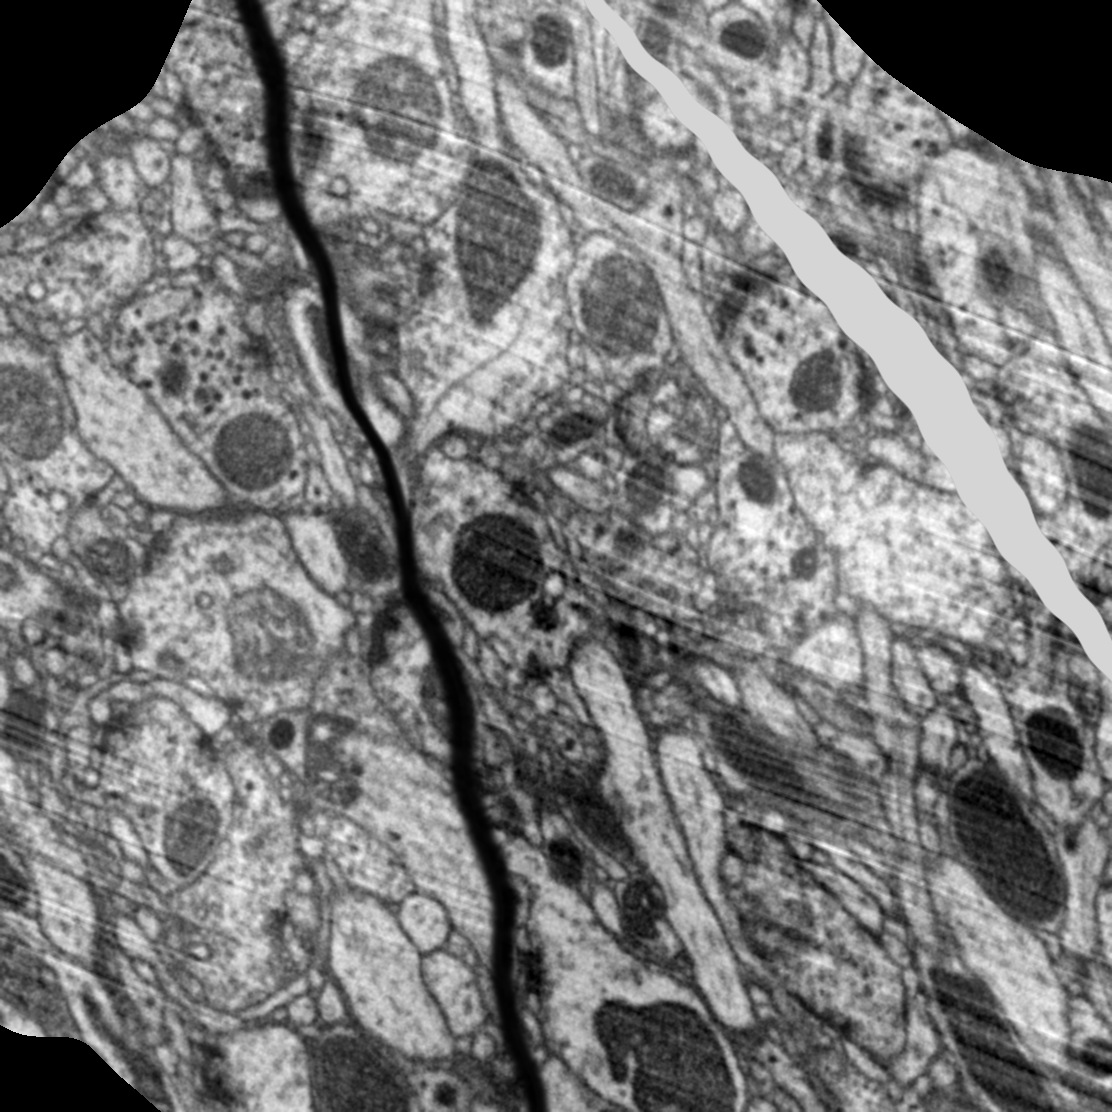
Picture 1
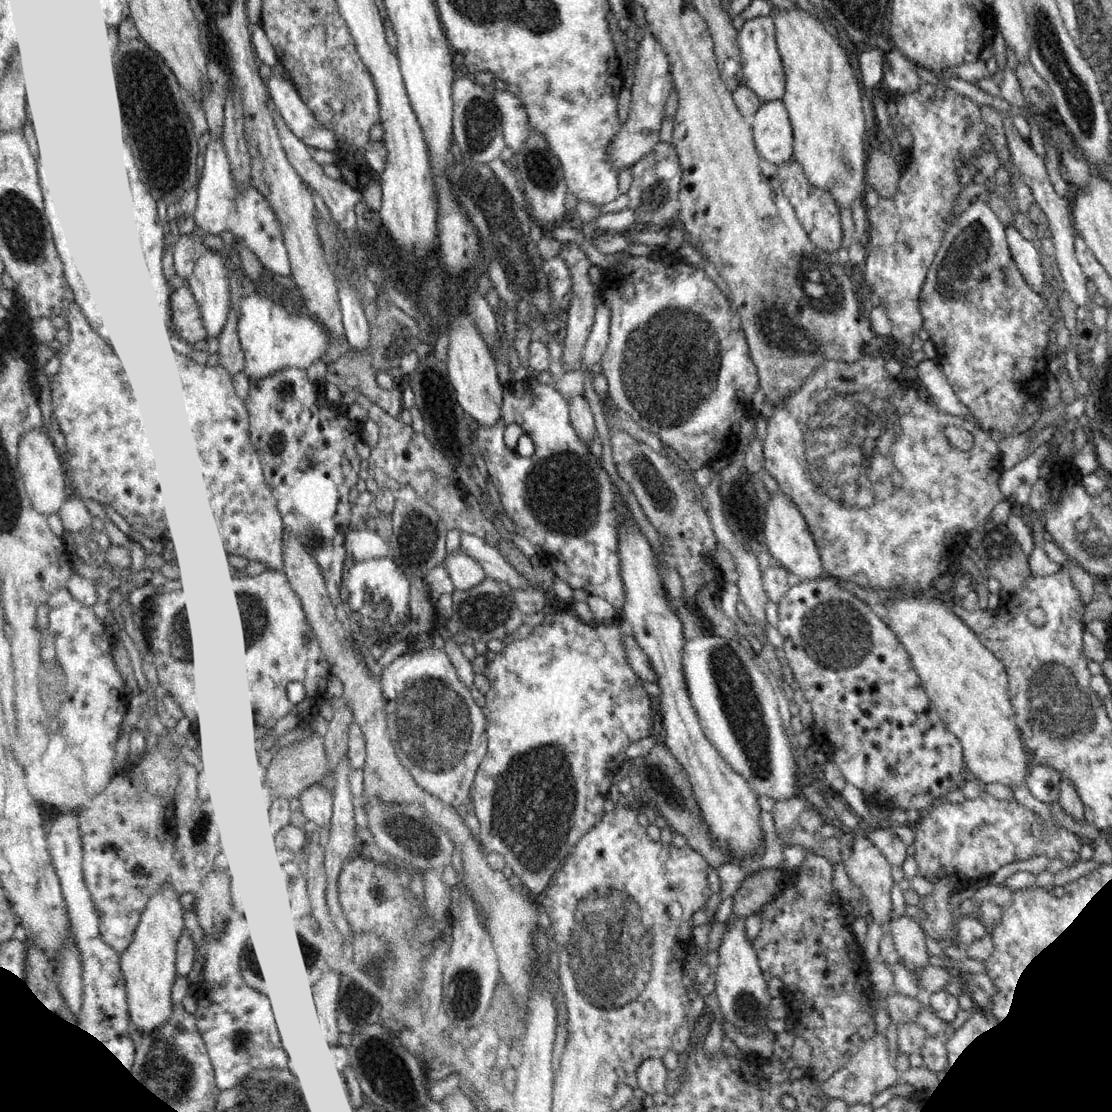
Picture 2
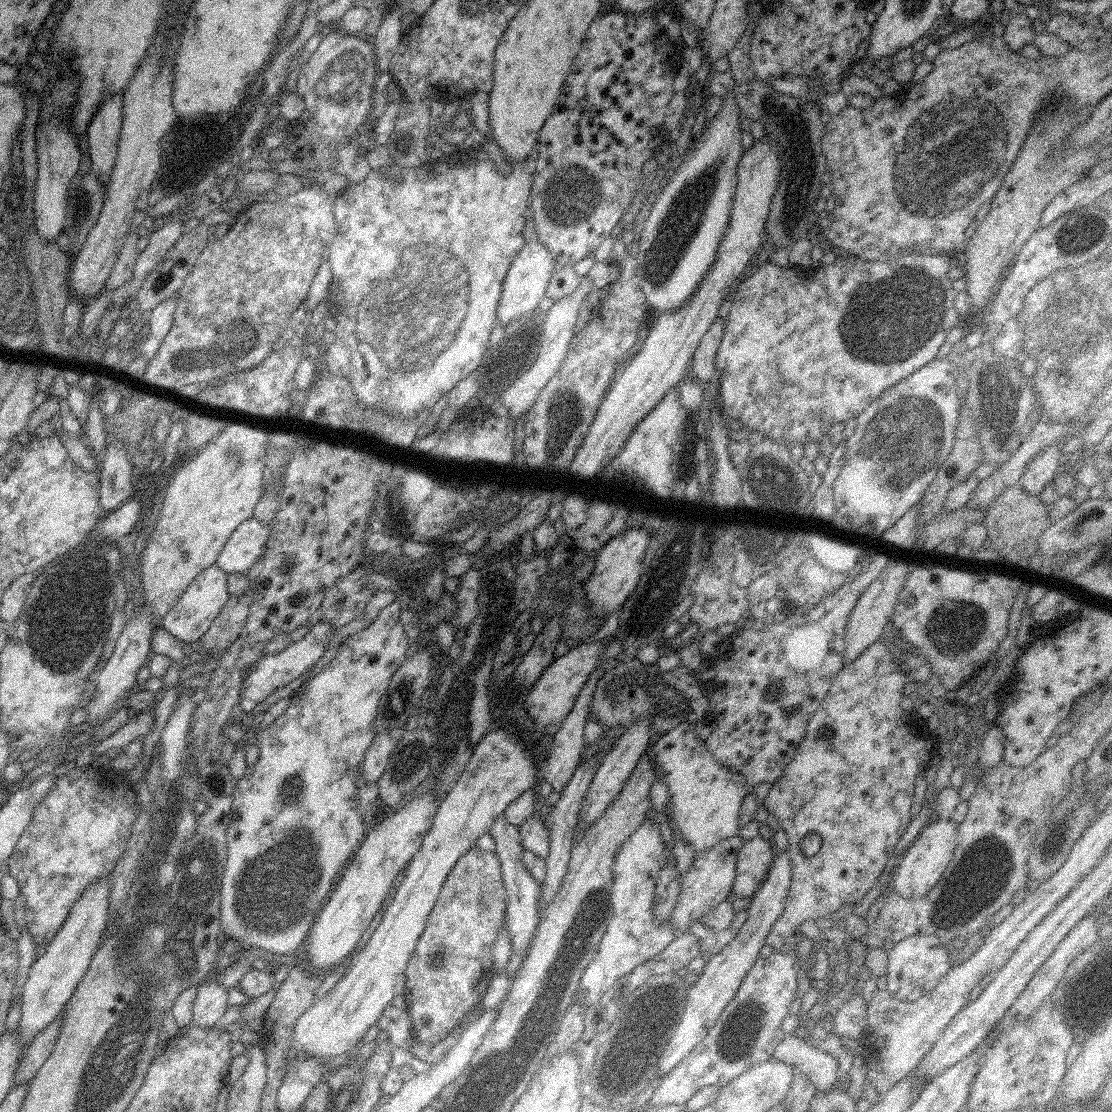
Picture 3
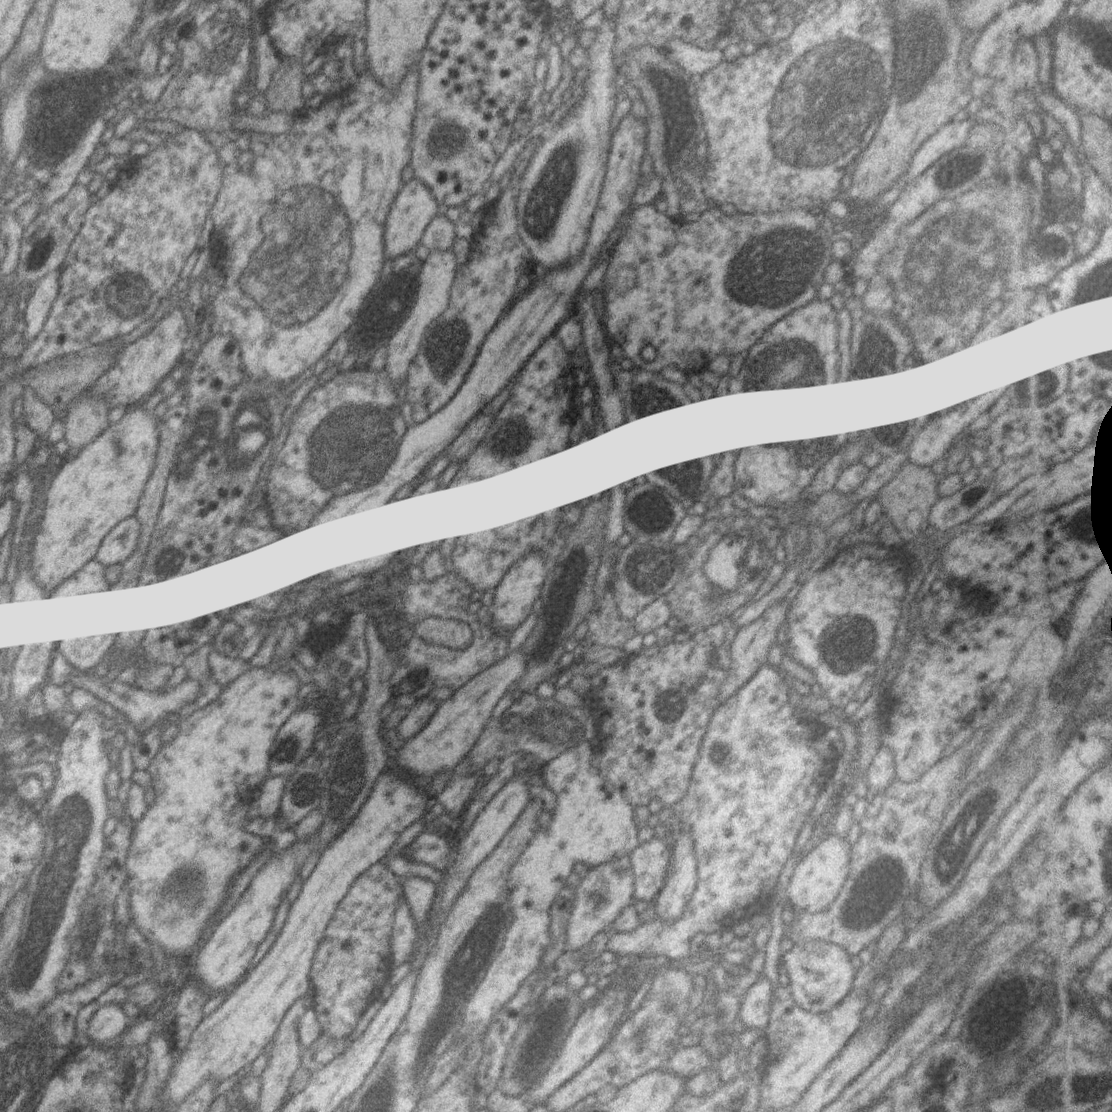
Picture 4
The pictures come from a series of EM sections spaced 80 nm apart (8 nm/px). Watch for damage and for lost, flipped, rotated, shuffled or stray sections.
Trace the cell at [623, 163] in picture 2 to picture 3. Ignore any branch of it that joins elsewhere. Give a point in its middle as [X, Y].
[273, 672]

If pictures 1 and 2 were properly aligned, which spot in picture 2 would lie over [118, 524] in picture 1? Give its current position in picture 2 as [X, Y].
[983, 583]

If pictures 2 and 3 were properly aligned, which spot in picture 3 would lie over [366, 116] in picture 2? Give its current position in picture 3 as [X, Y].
[472, 859]

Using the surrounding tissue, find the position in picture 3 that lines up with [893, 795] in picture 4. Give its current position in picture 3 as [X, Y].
[998, 785]

